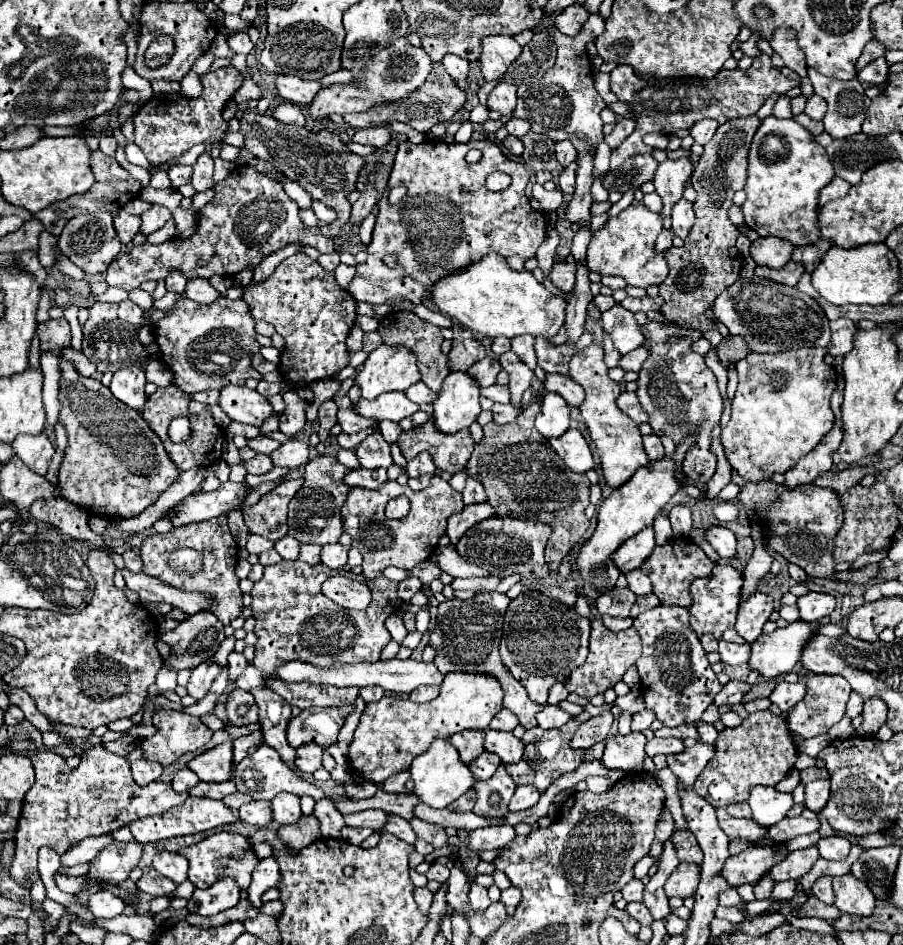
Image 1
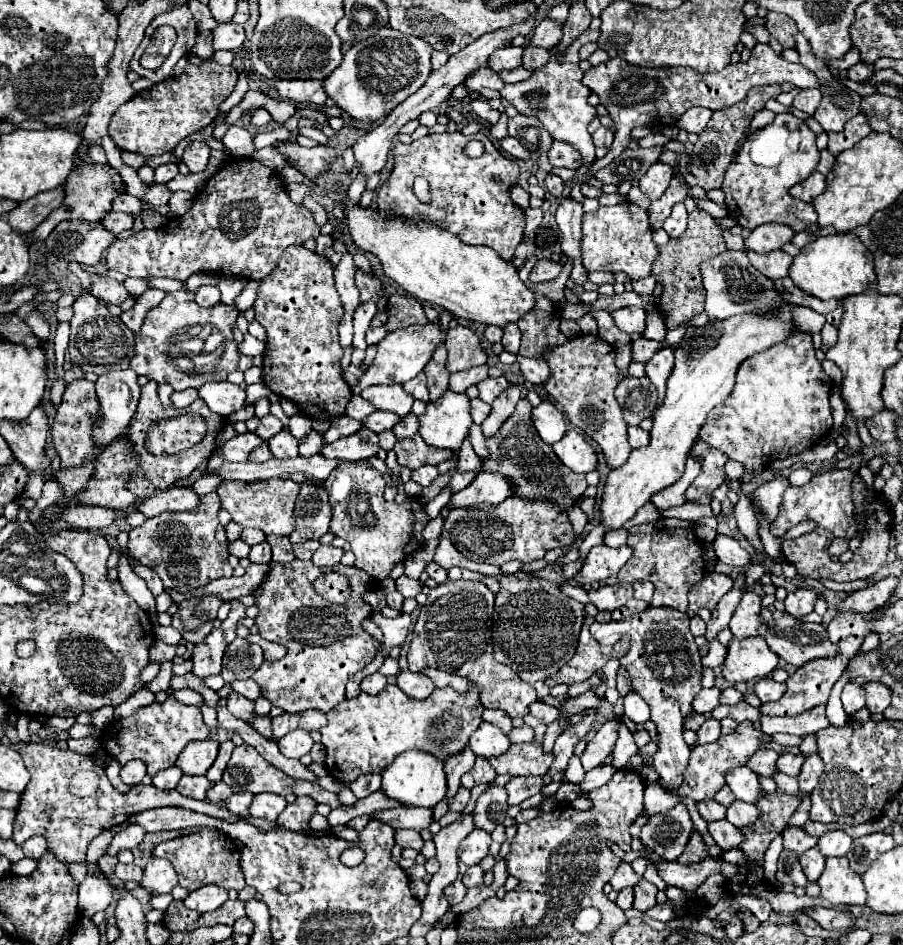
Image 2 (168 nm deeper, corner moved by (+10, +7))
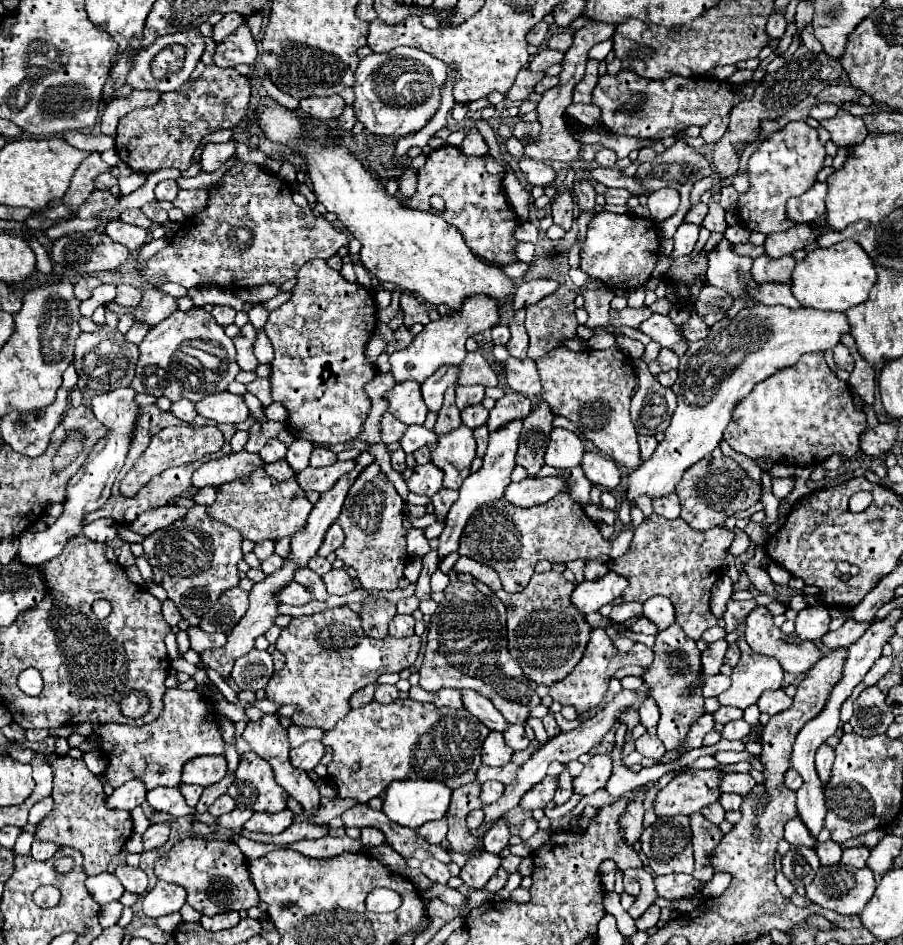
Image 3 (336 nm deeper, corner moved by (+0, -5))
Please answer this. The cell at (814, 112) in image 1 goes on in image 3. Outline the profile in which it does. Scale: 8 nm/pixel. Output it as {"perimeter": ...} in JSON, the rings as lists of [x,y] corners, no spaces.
{"perimeter":[[[820,103],[820,105],[812,107],[812,111],[810,111],[810,117],[814,117],[814,119],[822,121],[822,119],[830,119],[830,117],[834,117],[834,115],[836,115],[836,111],[838,111],[838,105]]]}

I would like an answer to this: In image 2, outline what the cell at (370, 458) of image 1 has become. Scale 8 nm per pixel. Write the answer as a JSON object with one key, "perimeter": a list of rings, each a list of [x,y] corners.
{"perimeter":[[[360,429],[348,437],[342,437],[334,443],[326,443],[322,447],[322,455],[326,459],[340,459],[340,461],[360,461],[370,459],[378,453],[378,435],[370,429]]]}

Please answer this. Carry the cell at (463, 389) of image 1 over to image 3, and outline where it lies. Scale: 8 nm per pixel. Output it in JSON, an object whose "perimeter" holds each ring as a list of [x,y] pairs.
{"perimeter":[[[460,425],[450,435],[440,435],[438,443],[430,447],[432,463],[444,471],[444,487],[458,489],[470,475],[470,463],[476,457],[476,441],[472,429]]]}

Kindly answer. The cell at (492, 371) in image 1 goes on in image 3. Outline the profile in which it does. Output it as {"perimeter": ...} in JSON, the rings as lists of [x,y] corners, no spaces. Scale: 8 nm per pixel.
{"perimeter":[[[456,385],[456,407],[458,409],[482,403],[482,399],[484,399],[484,387],[478,387],[478,385],[472,385],[472,387]]]}

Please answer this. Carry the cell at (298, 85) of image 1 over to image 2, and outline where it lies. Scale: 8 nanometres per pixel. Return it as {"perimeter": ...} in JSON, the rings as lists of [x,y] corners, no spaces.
{"perimeter":[[[278,79],[276,89],[280,97],[290,99],[294,103],[314,103],[324,105],[326,95],[322,89],[322,81],[312,79]]]}

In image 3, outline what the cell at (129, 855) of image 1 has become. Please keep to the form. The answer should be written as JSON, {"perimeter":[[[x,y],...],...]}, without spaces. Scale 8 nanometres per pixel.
{"perimeter":[[[156,823],[150,825],[148,831],[144,833],[144,851],[152,851],[168,841],[170,835],[170,823]]]}

